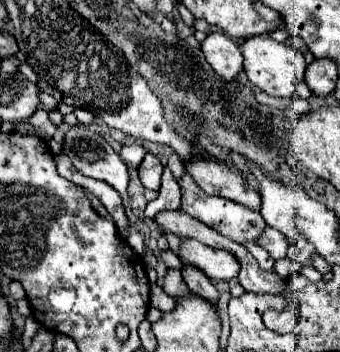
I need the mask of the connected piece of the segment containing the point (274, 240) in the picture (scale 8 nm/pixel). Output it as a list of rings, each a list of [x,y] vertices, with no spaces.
[[[265,227],[265,231],[259,235],[259,239],[255,243],[259,247],[267,249],[267,253],[273,259],[283,259],[287,255],[287,239],[285,239],[285,235],[271,229],[271,227]]]

